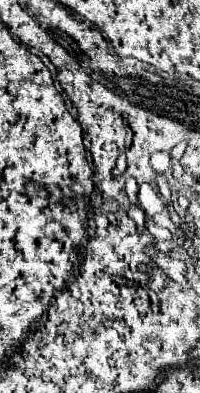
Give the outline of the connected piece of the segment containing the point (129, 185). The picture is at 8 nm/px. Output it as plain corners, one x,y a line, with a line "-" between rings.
131,175
131,177
127,177
127,181
125,181
125,195
127,195
127,199
129,199
129,207
127,209
123,209
123,211
127,211
127,217
128,211
131,206
134,204
136,205
136,202
139,203
139,181

